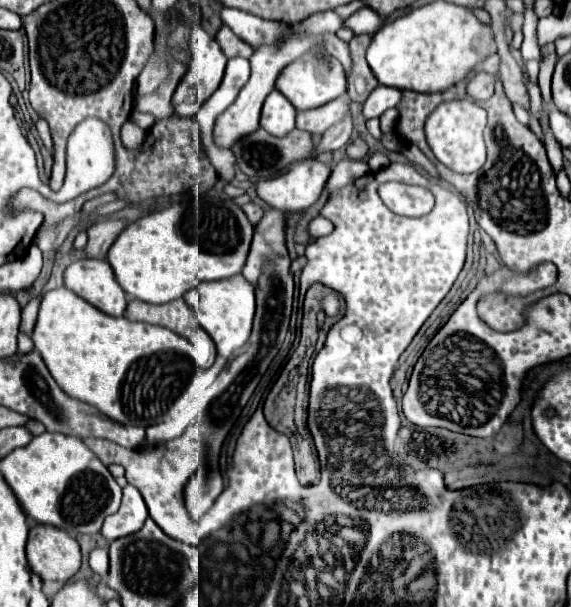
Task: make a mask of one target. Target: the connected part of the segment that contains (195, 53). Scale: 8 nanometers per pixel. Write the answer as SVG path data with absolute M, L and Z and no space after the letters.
M195 26L191 30L191 40L189 42L191 42L189 44L189 52L191 52L189 70L185 72L185 76L181 78L181 82L179 82L179 86L173 94L175 114L179 114L179 116L195 116L199 112L199 108L205 104L205 100L219 88L223 72L225 72L225 64L227 64L227 58L223 56L219 44L203 30L203 26Z

